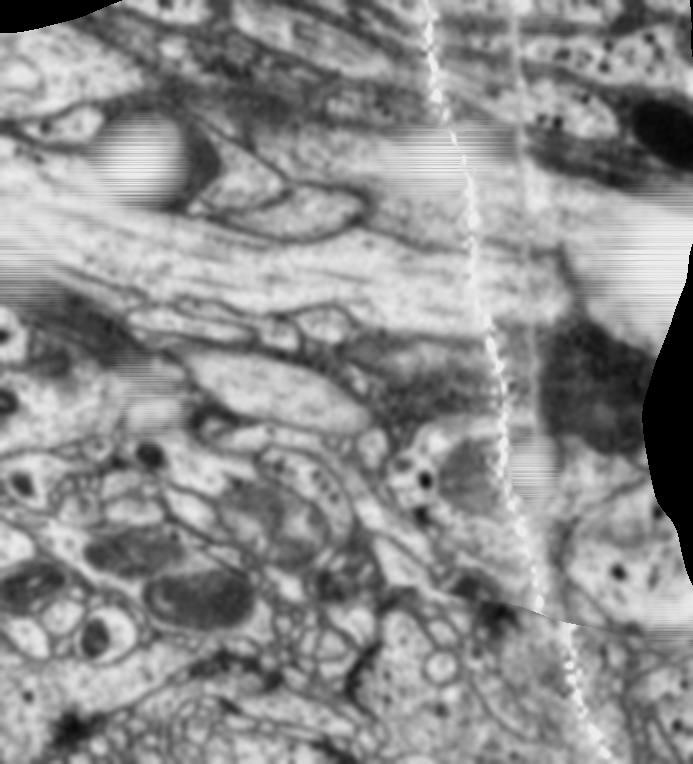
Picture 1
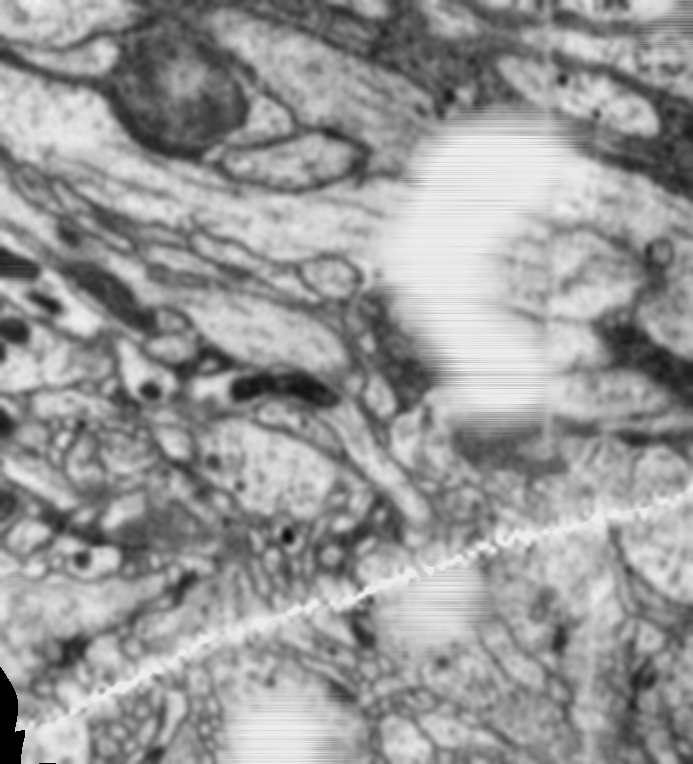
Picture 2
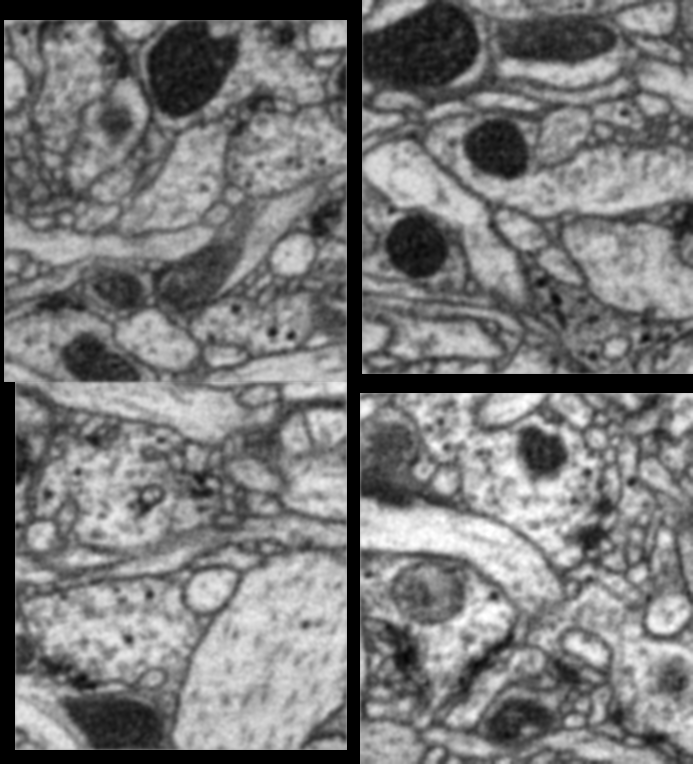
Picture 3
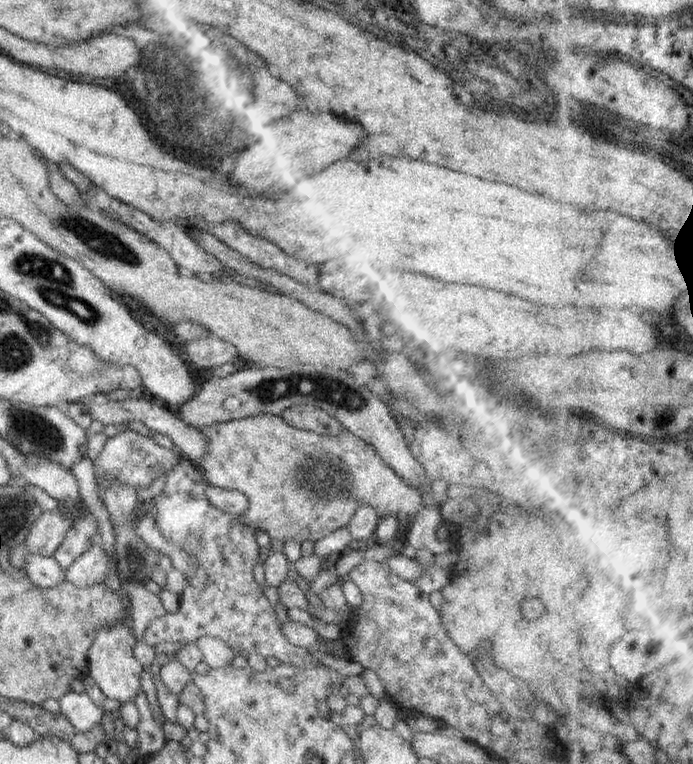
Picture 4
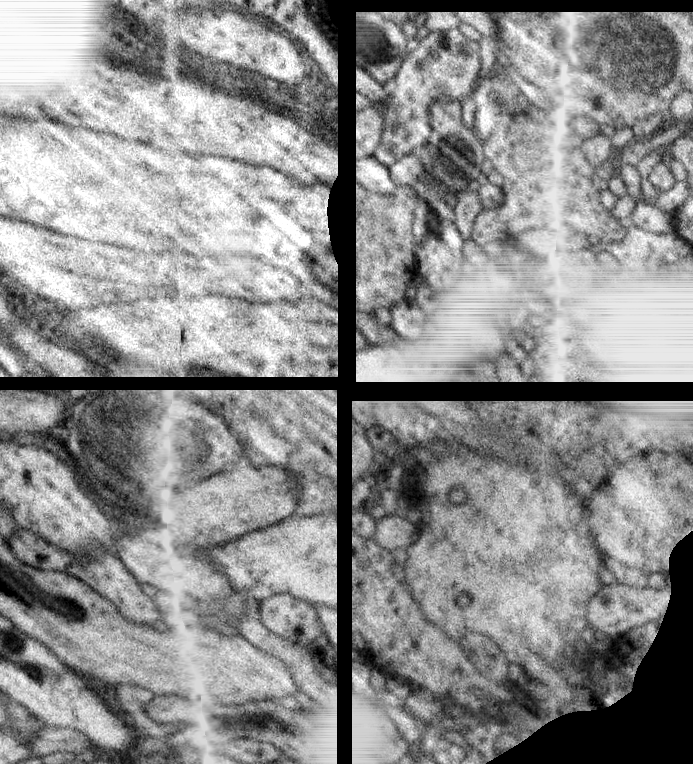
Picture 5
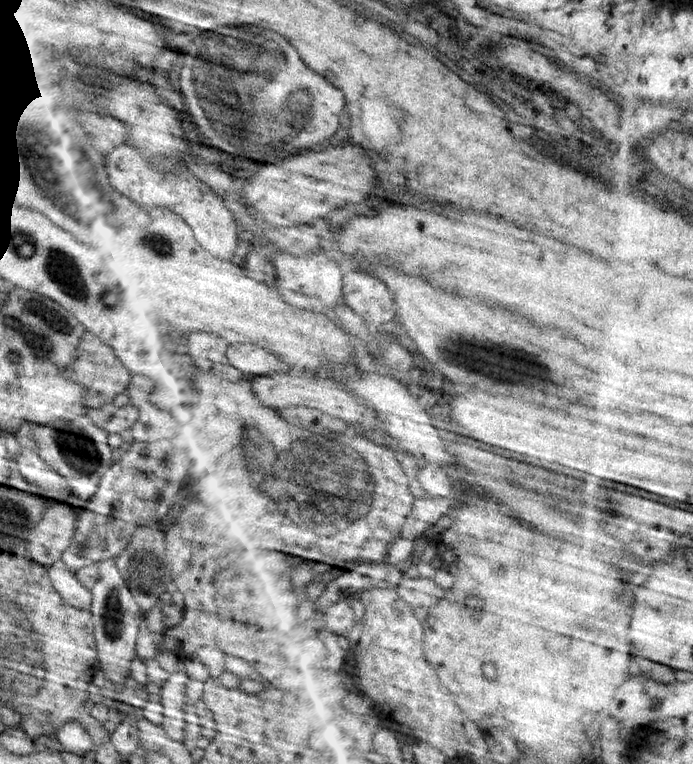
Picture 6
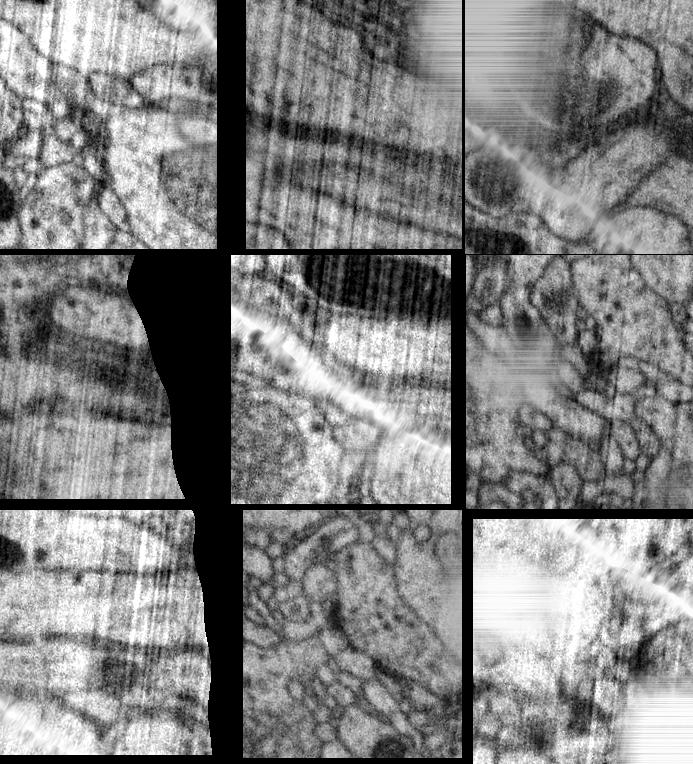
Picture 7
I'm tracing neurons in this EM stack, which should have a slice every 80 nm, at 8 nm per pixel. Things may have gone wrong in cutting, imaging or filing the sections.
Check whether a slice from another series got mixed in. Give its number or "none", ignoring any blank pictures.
3

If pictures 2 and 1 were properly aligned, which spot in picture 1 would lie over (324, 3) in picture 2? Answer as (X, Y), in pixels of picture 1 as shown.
(293, 54)

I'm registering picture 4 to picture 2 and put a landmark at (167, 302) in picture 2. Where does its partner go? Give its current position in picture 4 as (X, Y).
(195, 305)

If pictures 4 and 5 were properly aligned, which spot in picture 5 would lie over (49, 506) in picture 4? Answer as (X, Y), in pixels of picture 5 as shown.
(369, 106)

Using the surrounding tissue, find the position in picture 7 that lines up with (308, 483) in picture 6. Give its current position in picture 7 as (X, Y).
(235, 451)

